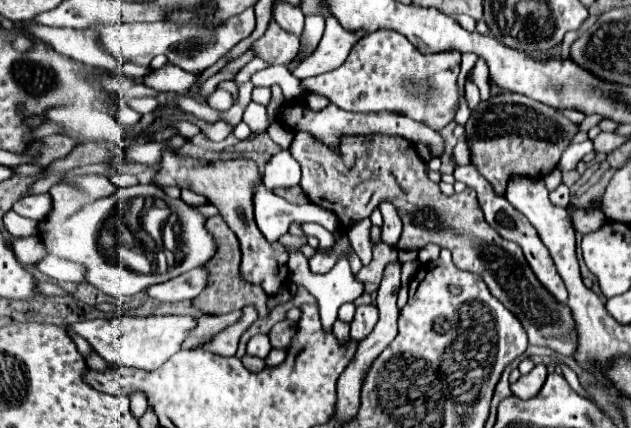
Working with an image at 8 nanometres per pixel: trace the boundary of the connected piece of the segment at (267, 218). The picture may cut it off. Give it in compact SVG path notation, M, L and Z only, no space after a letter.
M262 182L256 186L256 196L252 200L254 200L256 224L268 242L274 242L282 234L286 234L292 222L298 224L318 222L328 230L332 230L336 224L332 212L328 212L325 208L320 208L316 204L304 204L304 206L290 204L284 198L276 196L272 190L266 190Z

